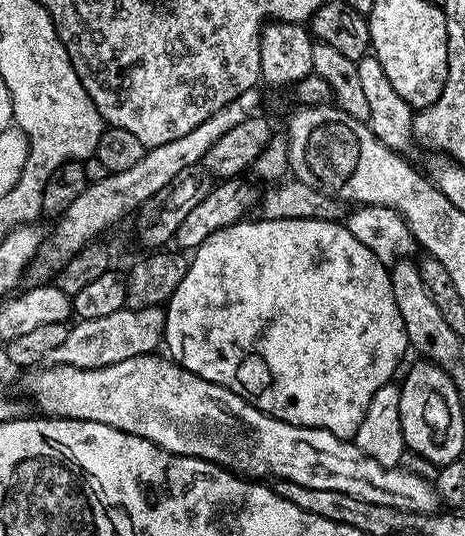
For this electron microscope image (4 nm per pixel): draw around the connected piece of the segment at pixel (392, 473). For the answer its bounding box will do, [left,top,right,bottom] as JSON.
[30,353,439,515]

